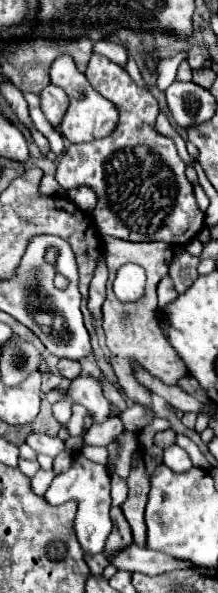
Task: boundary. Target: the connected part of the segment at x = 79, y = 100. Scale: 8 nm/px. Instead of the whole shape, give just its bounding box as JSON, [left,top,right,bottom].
[50,54,118,142]

